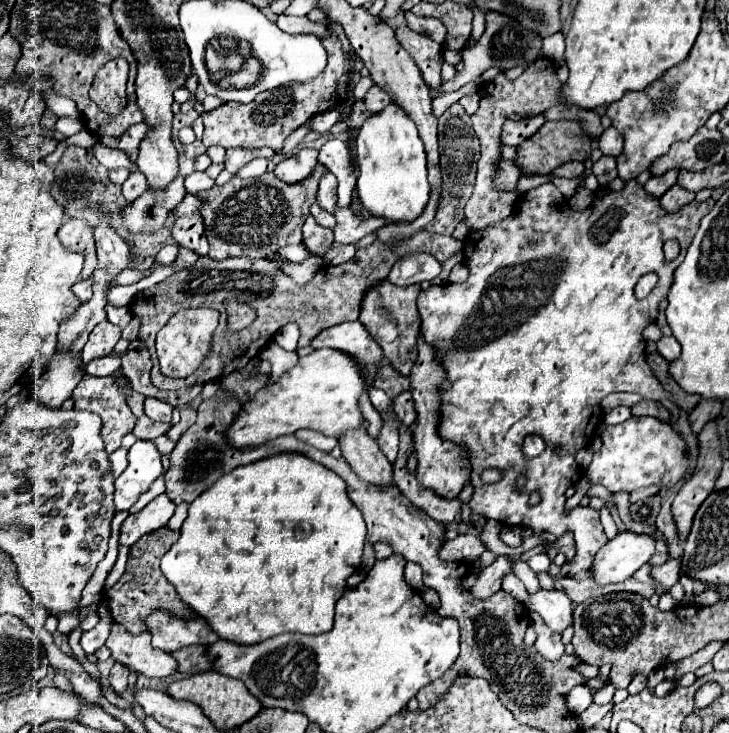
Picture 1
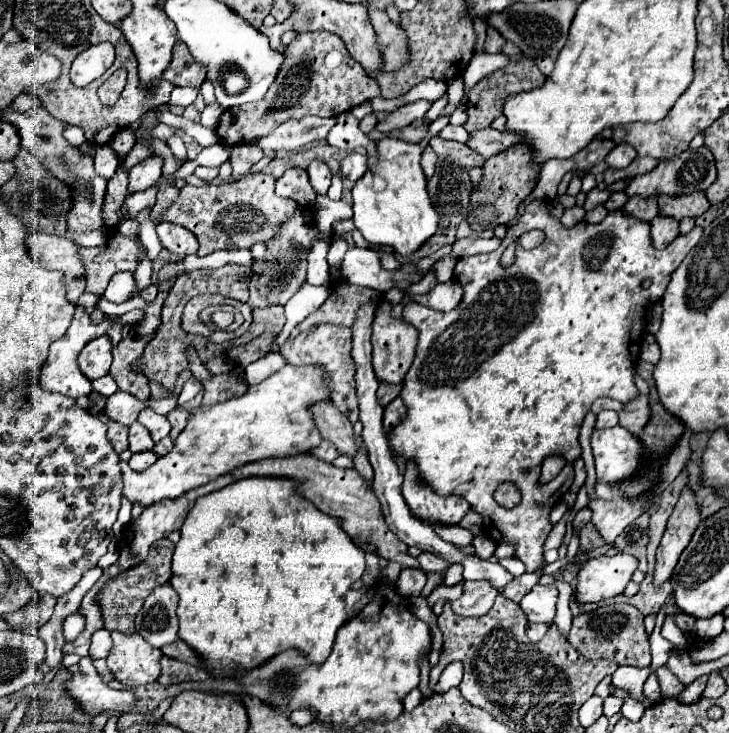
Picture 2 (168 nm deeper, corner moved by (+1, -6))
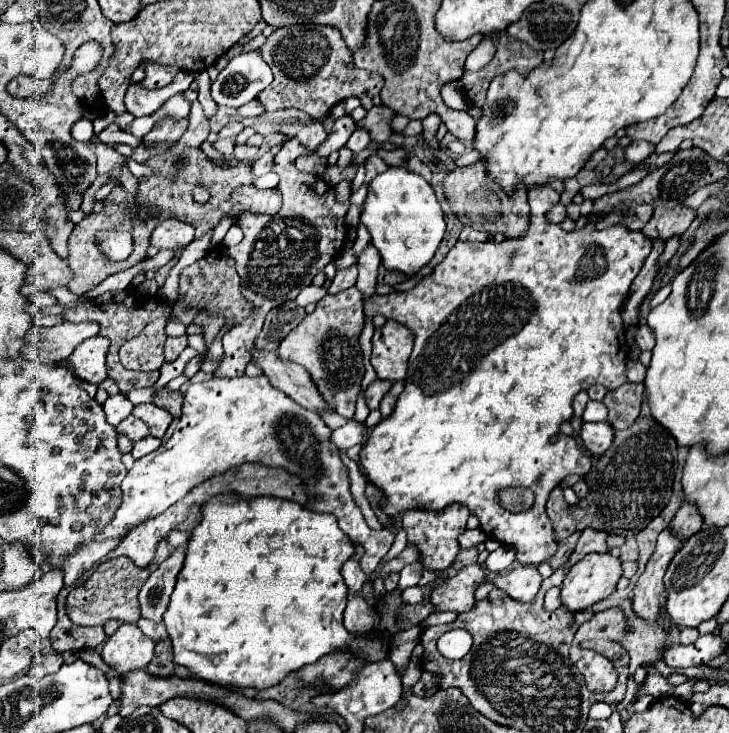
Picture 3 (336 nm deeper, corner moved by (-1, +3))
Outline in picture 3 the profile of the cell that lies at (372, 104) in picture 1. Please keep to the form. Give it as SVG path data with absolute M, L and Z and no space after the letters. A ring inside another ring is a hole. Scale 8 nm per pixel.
M356 129L356 131L350 135L346 147L348 147L352 153L356 153L356 151L362 151L368 143L370 143L370 133L366 133L366 129Z

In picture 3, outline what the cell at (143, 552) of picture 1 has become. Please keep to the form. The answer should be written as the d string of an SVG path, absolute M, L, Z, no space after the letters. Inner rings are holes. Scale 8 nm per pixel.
M162 539L156 545L156 555L152 559L152 563L148 567L136 567L128 557L118 557L118 559L108 559L104 561L94 573L92 577L80 585L74 587L66 599L66 607L68 607L68 617L76 623L76 625L104 625L106 621L120 621L120 623L136 623L140 619L140 605L138 605L138 593L142 589L142 585L146 583L146 579L150 577L150 573L154 569L158 569L158 565L170 557L170 545L166 539Z

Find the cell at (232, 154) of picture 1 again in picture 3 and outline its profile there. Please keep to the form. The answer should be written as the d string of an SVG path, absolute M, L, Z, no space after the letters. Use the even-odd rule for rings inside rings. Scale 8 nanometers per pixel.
M242 145L234 149L234 157L238 161L252 161L258 157L258 147L250 147L250 145Z

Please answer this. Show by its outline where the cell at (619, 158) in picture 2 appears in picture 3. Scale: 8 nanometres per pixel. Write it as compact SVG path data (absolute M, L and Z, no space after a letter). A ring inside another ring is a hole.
M646 141L630 143L630 145L624 149L624 157L626 157L626 161L630 161L630 163L640 163L640 161L644 161L650 153L654 153L654 143L646 143Z

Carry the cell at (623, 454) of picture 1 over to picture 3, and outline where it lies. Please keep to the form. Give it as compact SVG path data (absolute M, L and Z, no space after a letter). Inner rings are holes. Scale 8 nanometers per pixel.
M604 421L604 423L582 423L580 437L592 455L602 455L614 441L614 429L608 421Z

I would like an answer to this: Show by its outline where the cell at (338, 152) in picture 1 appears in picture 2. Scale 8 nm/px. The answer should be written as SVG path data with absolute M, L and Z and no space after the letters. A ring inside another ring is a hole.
M358 152L348 154L340 164L340 176L348 178L352 182L360 180L366 174L366 170L368 170L368 158L364 154L358 154Z

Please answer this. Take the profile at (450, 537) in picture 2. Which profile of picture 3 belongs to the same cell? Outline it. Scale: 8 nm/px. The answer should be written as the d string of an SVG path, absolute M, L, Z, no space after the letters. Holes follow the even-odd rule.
M466 529L460 537L458 537L458 543L460 547L468 549L468 547L476 547L478 543L484 543L486 541L486 533L482 533L480 529Z

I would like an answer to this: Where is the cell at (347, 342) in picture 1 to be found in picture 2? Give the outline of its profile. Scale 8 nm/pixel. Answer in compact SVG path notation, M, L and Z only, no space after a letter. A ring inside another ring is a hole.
M318 324L306 332L300 332L296 338L288 338L280 346L280 354L284 356L286 364L292 366L322 366L324 372L328 372L328 388L330 388L330 400L332 404L348 416L348 420L354 424L358 420L358 400L356 400L356 382L354 382L354 362L350 358L350 334L352 330L346 326L334 326L334 324Z

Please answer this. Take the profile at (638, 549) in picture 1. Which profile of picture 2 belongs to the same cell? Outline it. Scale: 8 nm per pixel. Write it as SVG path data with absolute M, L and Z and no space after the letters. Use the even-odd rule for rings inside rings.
M630 554L598 556L580 566L574 584L574 596L578 604L602 602L624 592L630 582L638 560Z

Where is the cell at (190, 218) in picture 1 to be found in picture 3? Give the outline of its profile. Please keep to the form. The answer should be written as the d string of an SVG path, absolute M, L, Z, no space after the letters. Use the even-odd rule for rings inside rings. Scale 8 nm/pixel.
M166 219L162 221L150 237L150 243L156 249L176 249L176 247L186 247L194 241L194 227L176 219Z

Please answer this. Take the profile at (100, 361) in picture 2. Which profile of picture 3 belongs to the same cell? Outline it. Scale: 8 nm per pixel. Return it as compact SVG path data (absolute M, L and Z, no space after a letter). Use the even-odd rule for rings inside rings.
M96 335L86 341L82 341L74 353L68 357L68 361L74 367L74 373L90 383L100 383L108 377L106 369L106 353L110 347L110 339Z

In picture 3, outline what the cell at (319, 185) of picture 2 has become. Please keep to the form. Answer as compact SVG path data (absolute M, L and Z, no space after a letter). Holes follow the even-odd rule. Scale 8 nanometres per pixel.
M320 121L308 125L308 127L298 125L298 123L294 123L294 125L282 125L282 131L286 135L290 135L290 137L296 137L302 145L306 145L306 149L308 149L310 155L314 155L318 151L318 147L322 145L322 141L326 139L326 131L324 131L324 127L322 127Z

